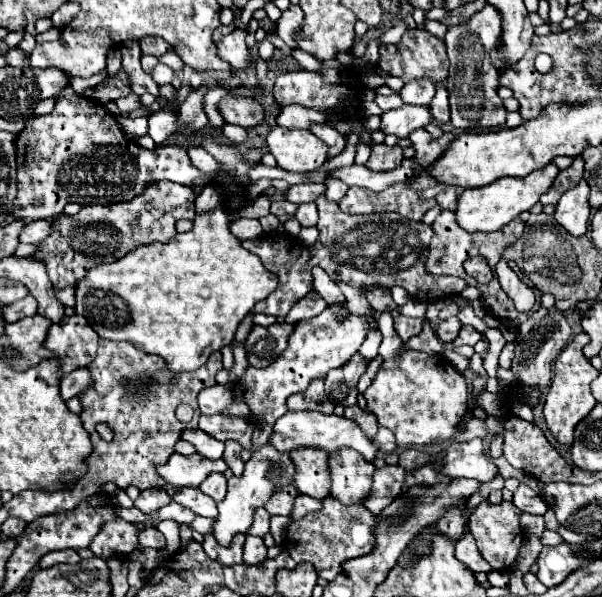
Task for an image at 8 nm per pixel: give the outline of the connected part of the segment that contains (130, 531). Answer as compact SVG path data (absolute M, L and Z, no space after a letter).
M123 519L111 521L111 525L103 525L103 533L91 541L91 551L101 559L111 555L129 555L137 545L137 533L139 529Z

